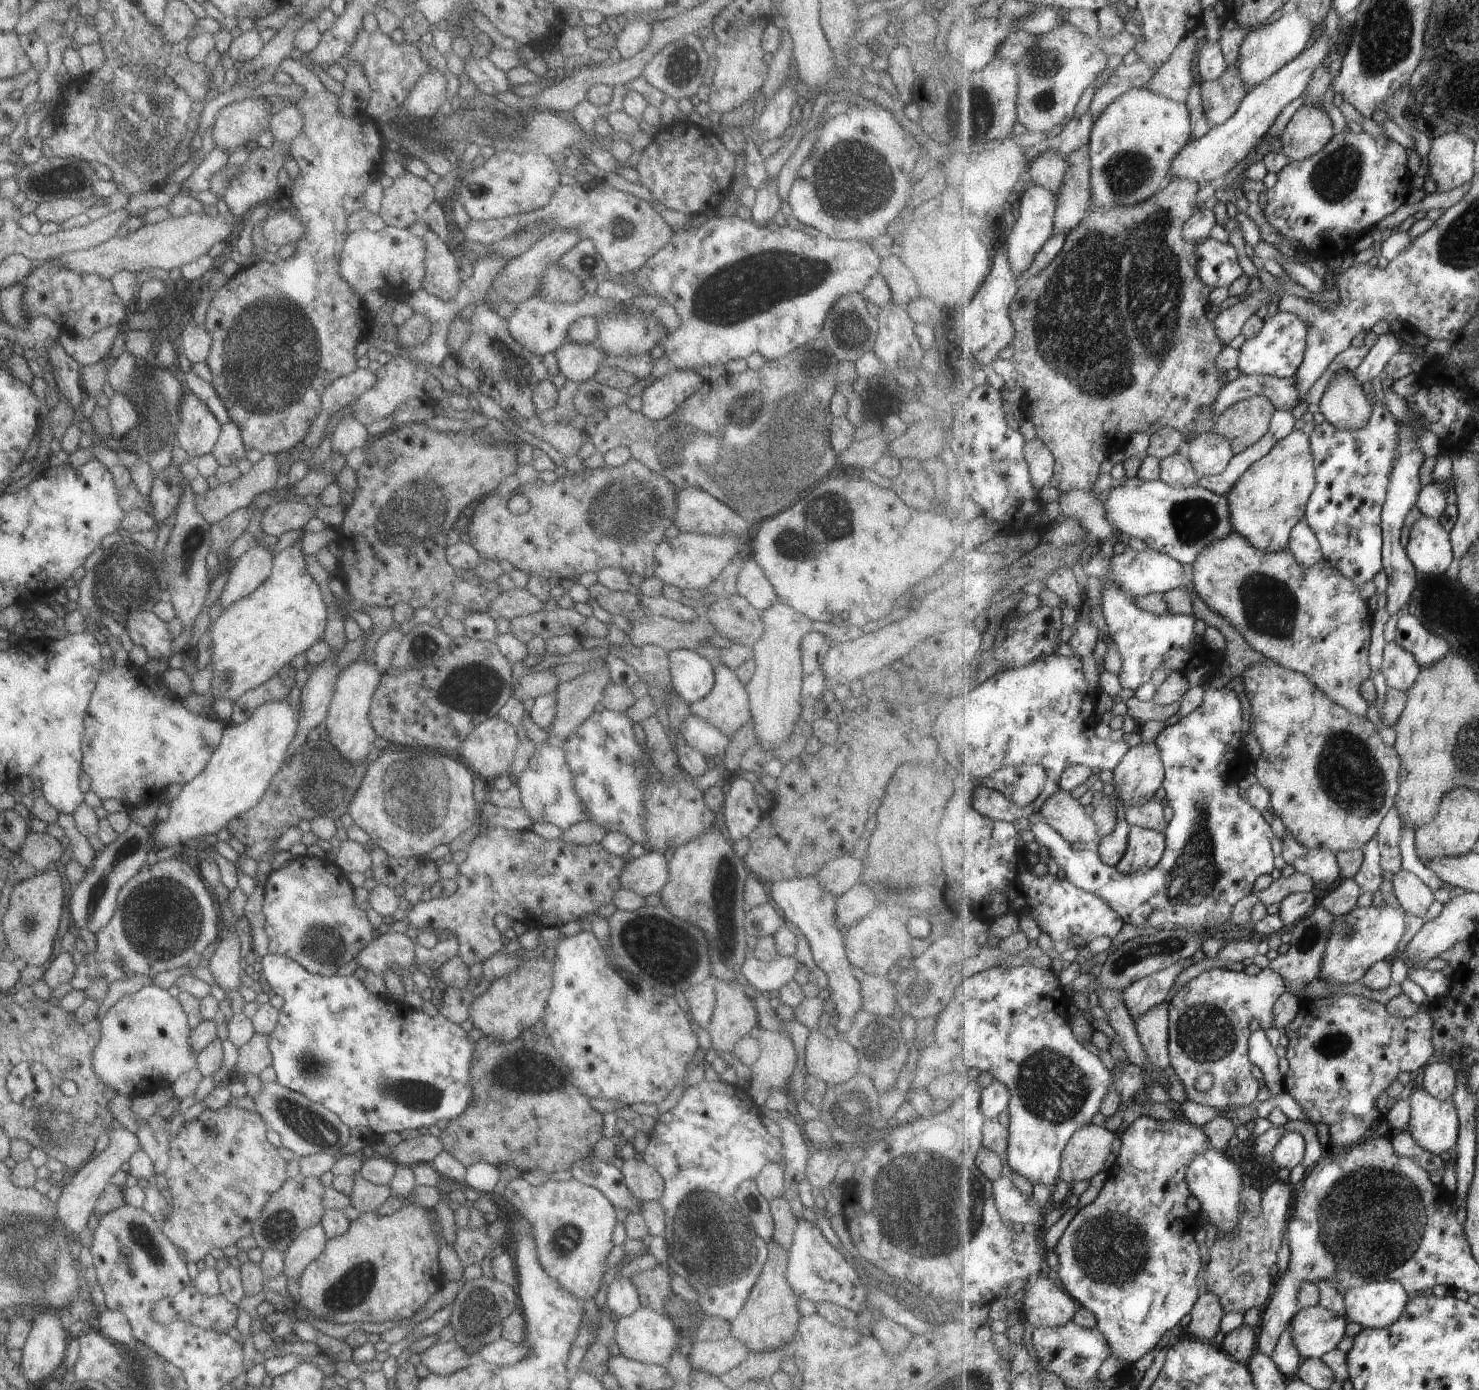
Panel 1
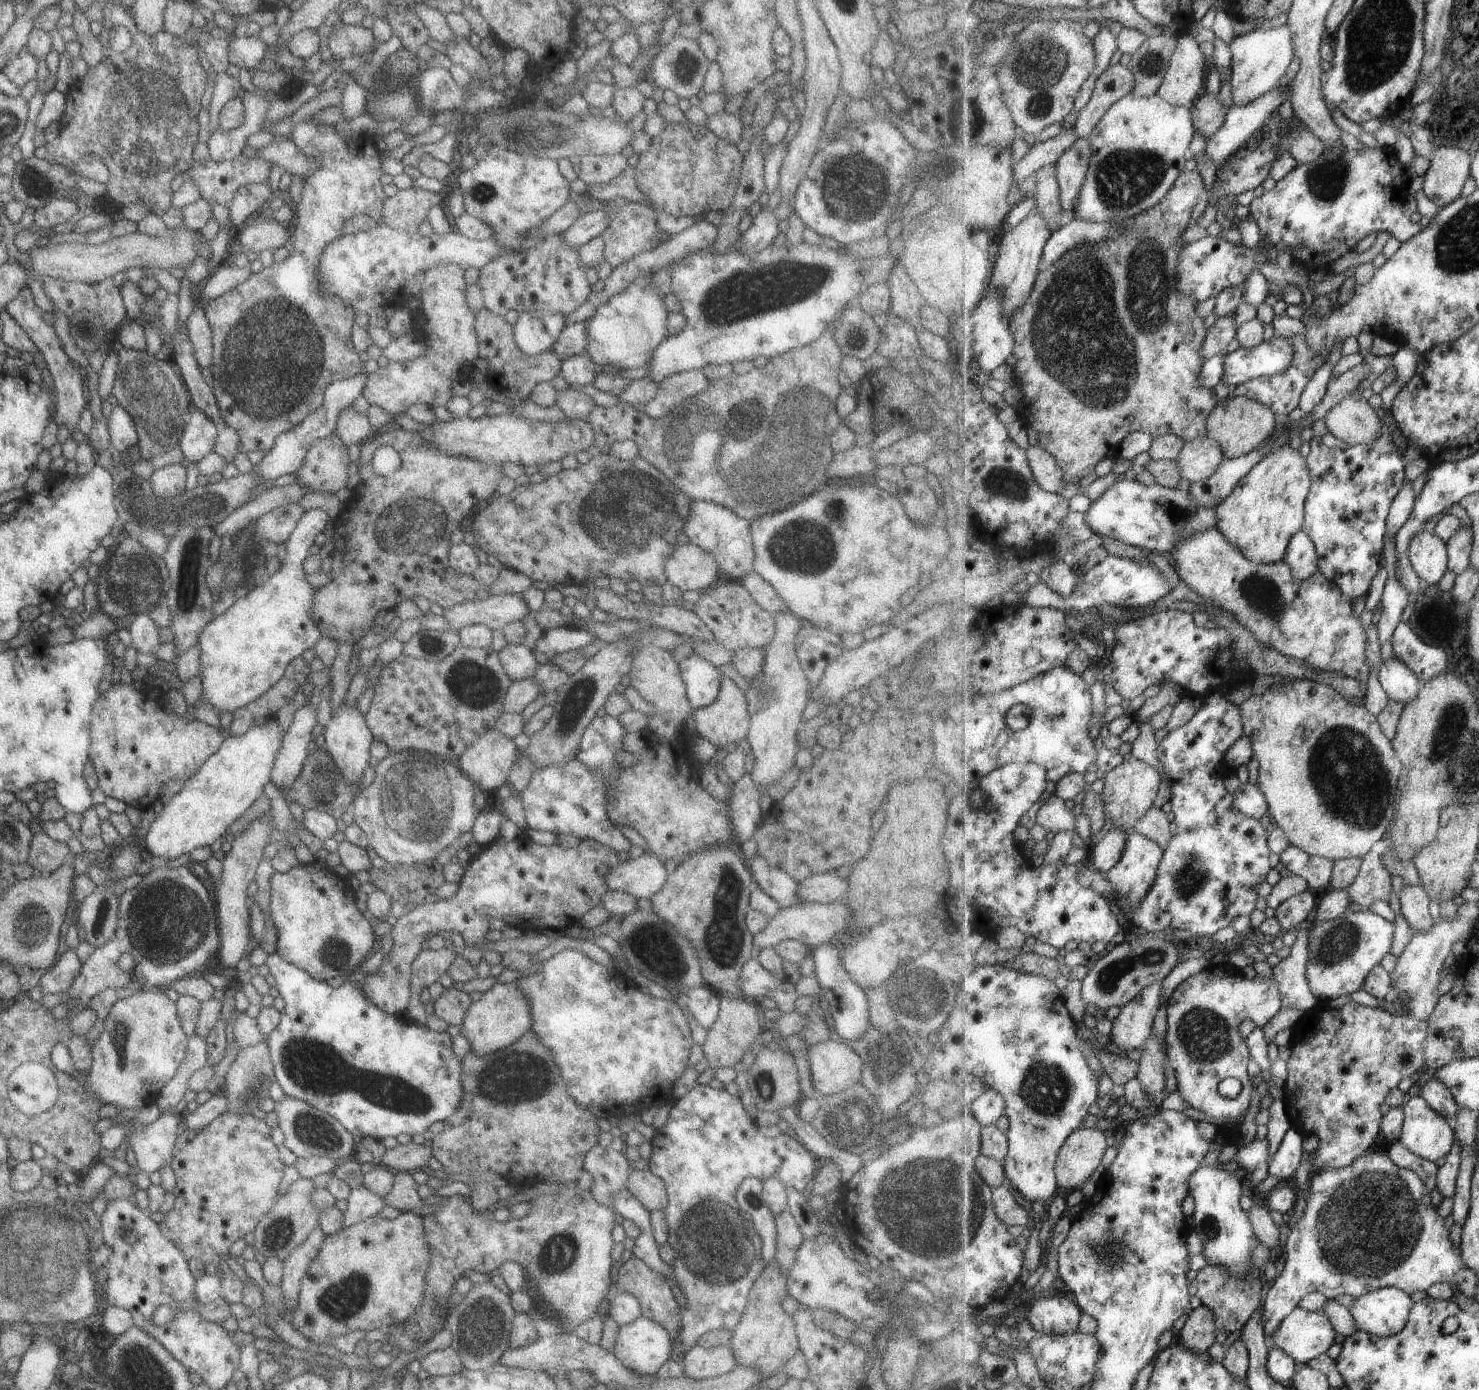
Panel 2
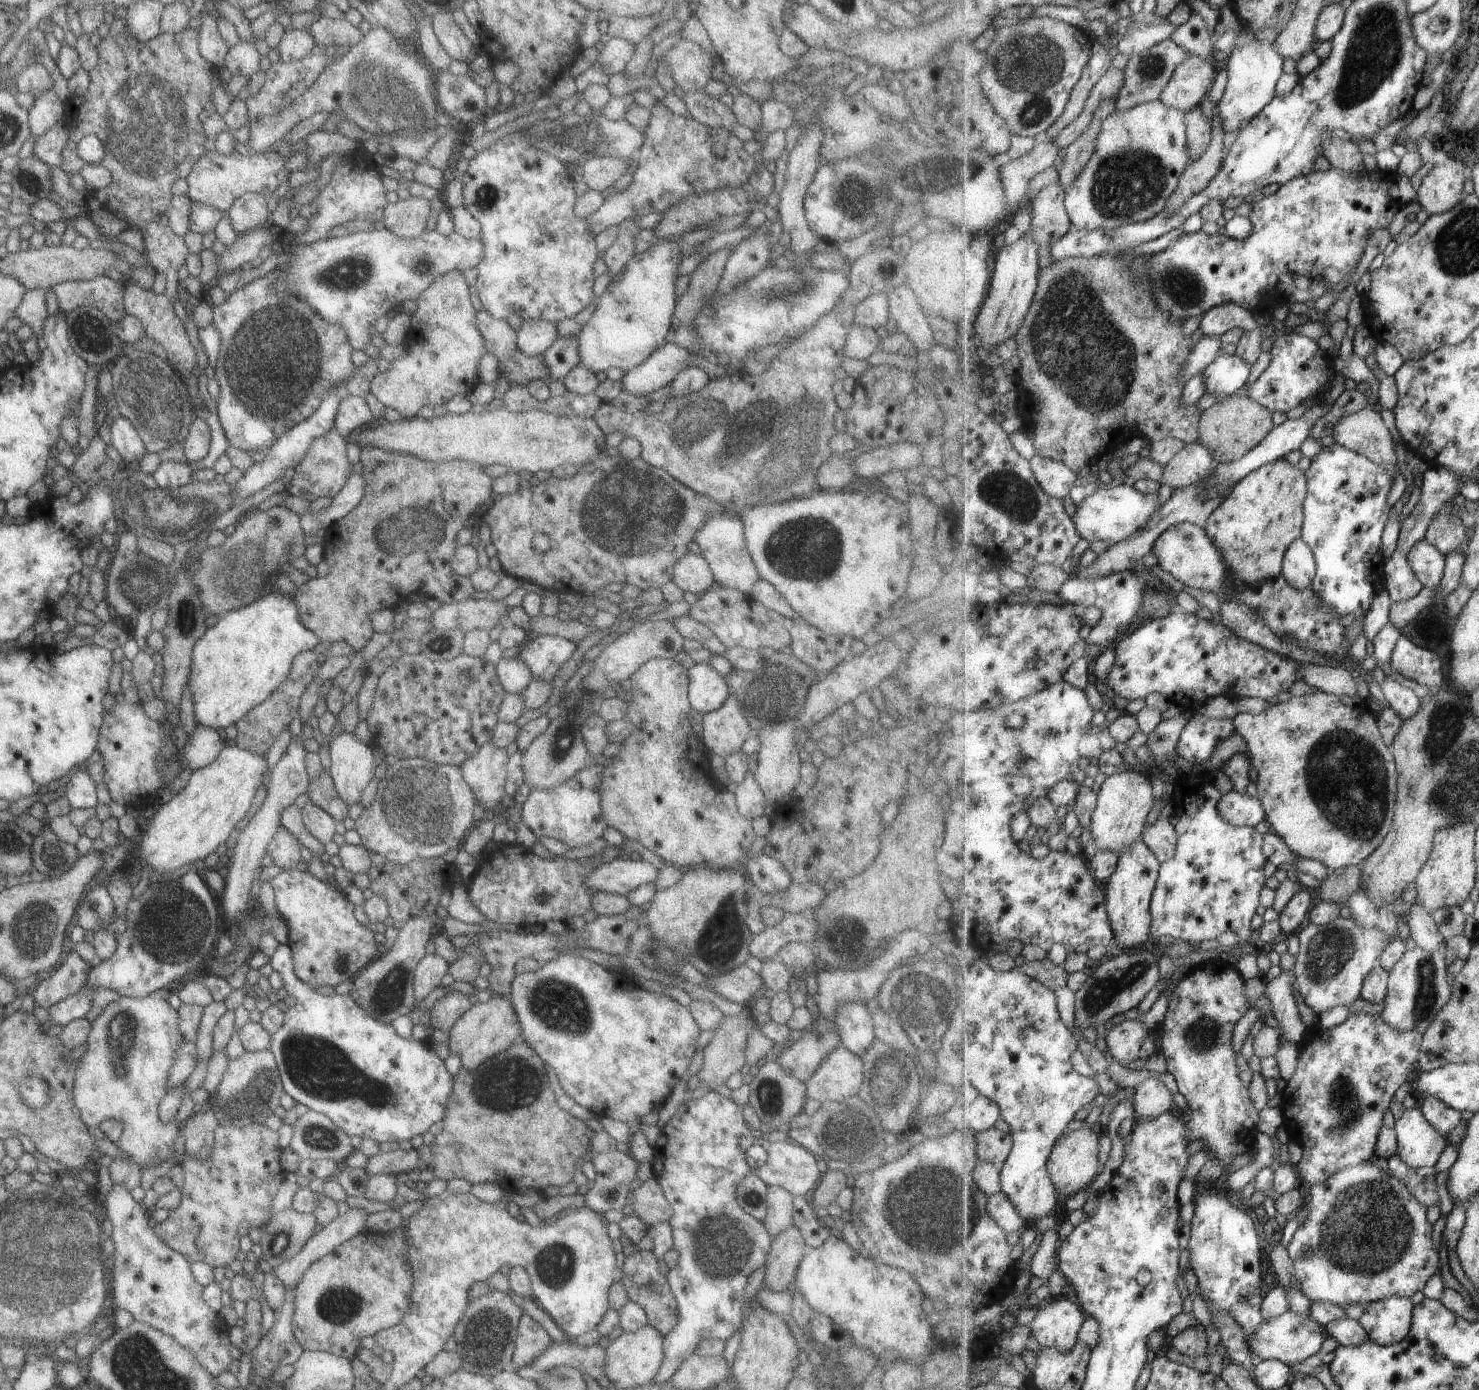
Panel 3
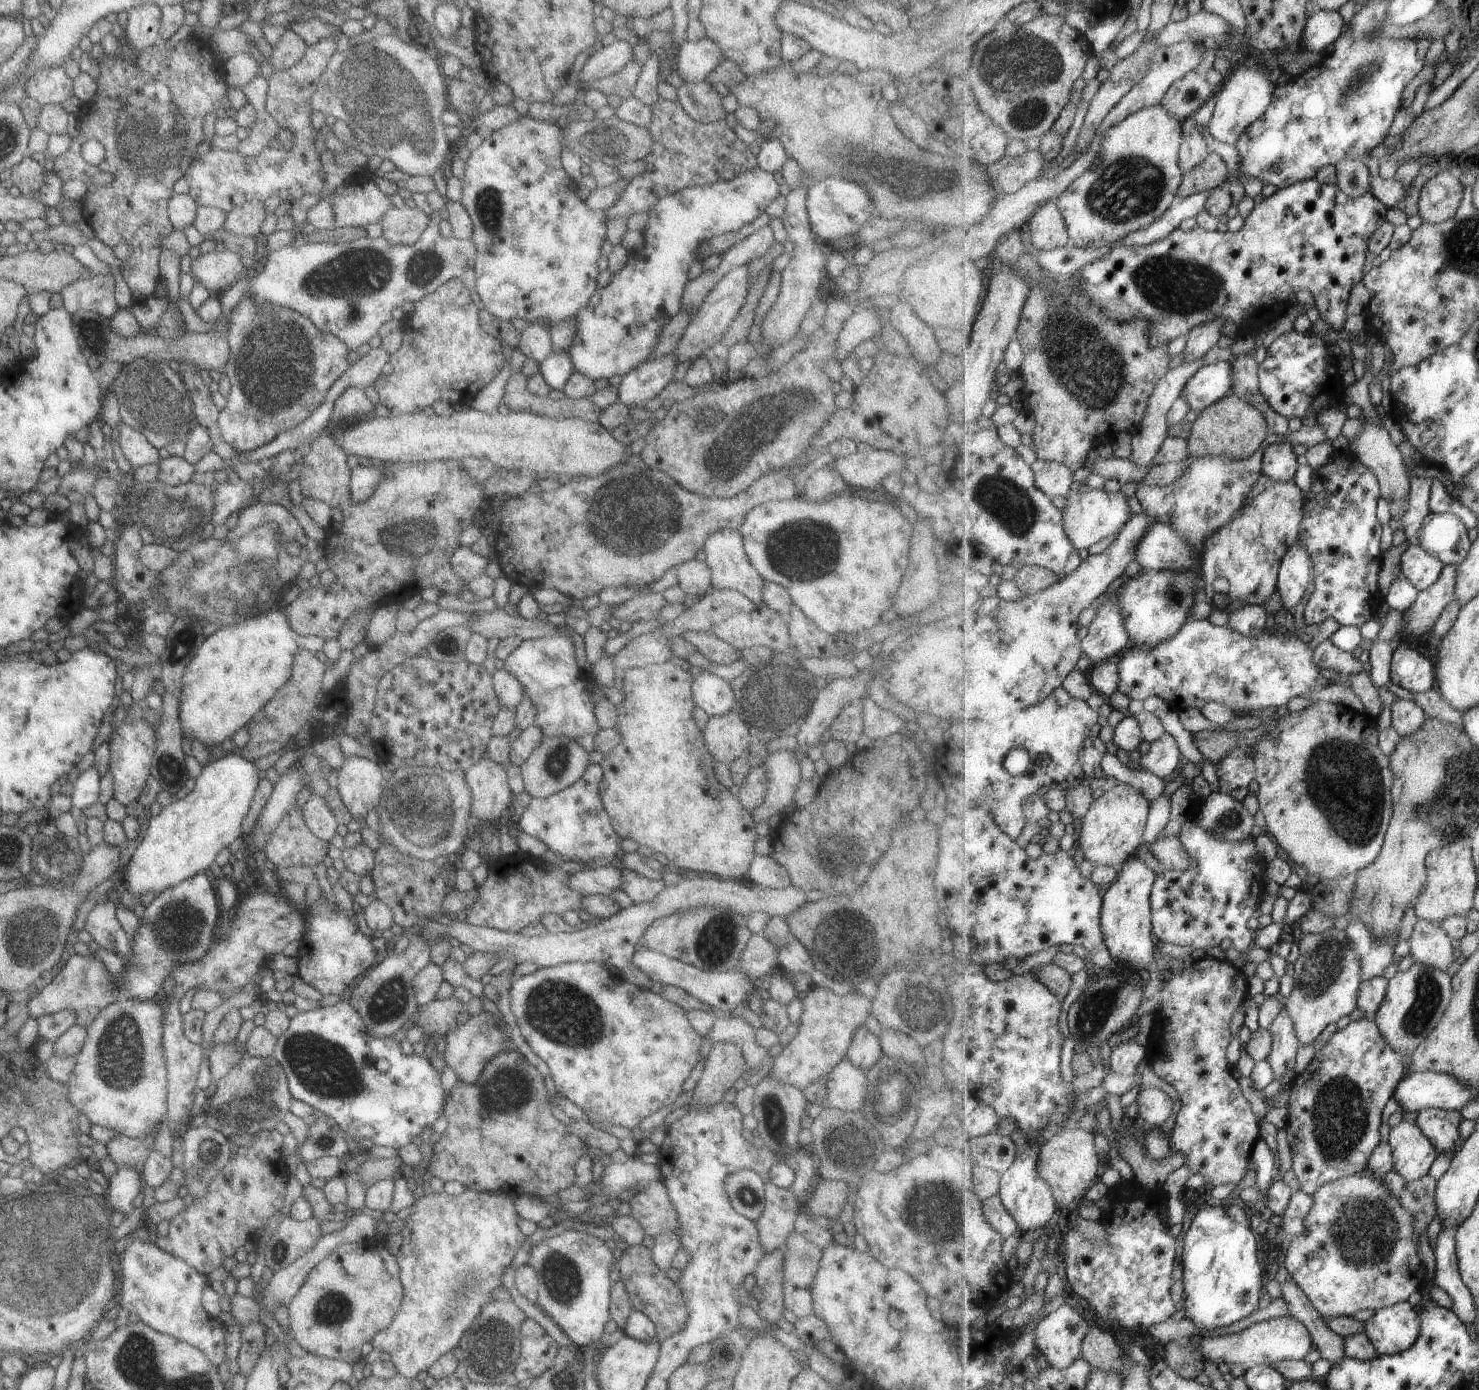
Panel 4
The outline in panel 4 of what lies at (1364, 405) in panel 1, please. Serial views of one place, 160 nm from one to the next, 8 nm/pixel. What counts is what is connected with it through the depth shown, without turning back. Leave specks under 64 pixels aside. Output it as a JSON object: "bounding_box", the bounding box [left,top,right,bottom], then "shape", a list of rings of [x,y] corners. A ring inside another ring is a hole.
{"bounding_box":[1348,420,1412,526],"shape":[[[1364,420],[1365,426],[1363,432],[1352,441],[1349,441],[1348,454],[1359,459],[1367,468],[1370,468],[1376,477],[1380,480],[1380,489],[1382,498],[1390,502],[1391,524],[1393,526],[1402,526],[1405,513],[1410,507],[1410,492],[1412,487],[1412,477],[1407,472],[1404,453],[1400,448],[1393,444],[1389,432],[1382,426],[1372,424],[1368,420]]]}

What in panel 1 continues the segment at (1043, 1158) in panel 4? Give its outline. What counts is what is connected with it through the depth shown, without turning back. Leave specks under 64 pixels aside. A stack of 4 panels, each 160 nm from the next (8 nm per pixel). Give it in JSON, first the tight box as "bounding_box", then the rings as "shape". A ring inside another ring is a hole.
{"bounding_box":[1060,1123,1118,1186],"shape":[[[1092,1123],[1080,1128],[1065,1147],[1060,1178],[1072,1186],[1099,1174],[1105,1168],[1107,1156],[1113,1152],[1118,1134]]]}

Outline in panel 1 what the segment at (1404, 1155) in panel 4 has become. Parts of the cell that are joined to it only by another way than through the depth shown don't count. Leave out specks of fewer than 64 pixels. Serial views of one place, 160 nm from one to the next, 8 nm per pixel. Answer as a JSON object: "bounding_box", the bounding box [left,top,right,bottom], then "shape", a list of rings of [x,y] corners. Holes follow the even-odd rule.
{"bounding_box":[1408,1086,1460,1152],"shape":[[[1417,1086],[1409,1096],[1412,1108],[1408,1130],[1429,1152],[1453,1152],[1460,1134],[1460,1116],[1455,1101],[1442,1101]]]}

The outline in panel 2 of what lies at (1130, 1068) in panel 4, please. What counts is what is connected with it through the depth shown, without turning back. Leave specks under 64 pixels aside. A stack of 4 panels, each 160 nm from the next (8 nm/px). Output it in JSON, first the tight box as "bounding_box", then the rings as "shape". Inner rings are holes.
{"bounding_box":[1107,983,1163,1052],"shape":[[[1155,983],[1122,1007],[1112,1021],[1107,1039],[1124,1052],[1144,1047],[1153,1034],[1153,1022],[1163,1003],[1162,992],[1162,983]]]}

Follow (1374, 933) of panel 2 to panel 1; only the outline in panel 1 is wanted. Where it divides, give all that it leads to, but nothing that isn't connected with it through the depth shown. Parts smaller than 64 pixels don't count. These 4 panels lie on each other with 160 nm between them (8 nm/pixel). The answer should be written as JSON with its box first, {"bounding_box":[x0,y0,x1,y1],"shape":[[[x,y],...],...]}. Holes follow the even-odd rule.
{"bounding_box":[1319,905,1409,988],"shape":[[[1371,905],[1355,907],[1349,914],[1336,917],[1319,978],[1326,979],[1330,988],[1361,980],[1374,964],[1397,954],[1396,948],[1405,934],[1405,928],[1409,931],[1408,917],[1409,914],[1403,908],[1398,910],[1390,905],[1385,905],[1384,908]]]}

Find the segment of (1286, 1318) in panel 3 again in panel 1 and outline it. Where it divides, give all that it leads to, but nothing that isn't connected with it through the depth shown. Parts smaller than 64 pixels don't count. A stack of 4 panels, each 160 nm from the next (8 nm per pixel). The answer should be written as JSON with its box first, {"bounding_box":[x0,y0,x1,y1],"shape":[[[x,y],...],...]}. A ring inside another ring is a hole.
{"bounding_box":[1290,1304,1349,1360],"shape":[[[1321,1304],[1306,1309],[1301,1308],[1297,1316],[1290,1322],[1293,1340],[1303,1360],[1321,1359],[1329,1351],[1338,1348],[1338,1344],[1346,1337],[1347,1324],[1349,1324],[1347,1317],[1339,1316],[1336,1312],[1326,1309]]]}

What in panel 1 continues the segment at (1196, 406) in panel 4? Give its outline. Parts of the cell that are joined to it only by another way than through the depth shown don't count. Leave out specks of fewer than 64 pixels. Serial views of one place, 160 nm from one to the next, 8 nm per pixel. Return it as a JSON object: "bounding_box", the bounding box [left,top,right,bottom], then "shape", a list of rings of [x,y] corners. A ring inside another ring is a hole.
{"bounding_box":[1238,311,1308,378],"shape":[[[1280,311],[1265,319],[1259,336],[1246,339],[1240,348],[1238,370],[1246,375],[1271,375],[1285,378],[1295,375],[1308,348],[1308,322],[1295,313]]]}

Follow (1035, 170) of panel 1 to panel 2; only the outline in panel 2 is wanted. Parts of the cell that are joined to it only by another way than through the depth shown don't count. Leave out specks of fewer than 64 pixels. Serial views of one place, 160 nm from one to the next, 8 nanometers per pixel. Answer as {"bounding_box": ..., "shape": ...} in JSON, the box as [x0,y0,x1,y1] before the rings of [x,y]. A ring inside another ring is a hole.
{"bounding_box":[1034,165,1070,229],"shape":[[[1056,165],[1044,166],[1037,174],[1034,194],[1038,211],[1048,221],[1050,227],[1057,229],[1065,226],[1070,217],[1064,211],[1060,199],[1060,184],[1056,173]]]}

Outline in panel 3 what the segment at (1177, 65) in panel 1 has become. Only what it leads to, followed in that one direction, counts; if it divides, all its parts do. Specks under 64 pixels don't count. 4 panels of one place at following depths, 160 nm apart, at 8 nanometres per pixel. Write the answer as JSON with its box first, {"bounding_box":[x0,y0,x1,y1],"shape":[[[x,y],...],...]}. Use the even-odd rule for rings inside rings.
{"bounding_box":[1160,55,1215,113],"shape":[[[1187,55],[1176,68],[1160,99],[1170,107],[1188,113],[1196,109],[1210,93],[1215,82],[1215,68],[1199,55]]]}

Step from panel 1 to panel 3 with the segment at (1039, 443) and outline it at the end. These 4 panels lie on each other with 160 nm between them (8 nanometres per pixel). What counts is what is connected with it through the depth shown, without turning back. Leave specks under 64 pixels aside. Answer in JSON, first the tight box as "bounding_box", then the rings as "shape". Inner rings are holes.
{"bounding_box":[1031,454,1078,500],"shape":[[[1035,454],[1031,459],[1032,469],[1044,491],[1052,497],[1063,500],[1071,488],[1078,484],[1077,473],[1064,462]]]}

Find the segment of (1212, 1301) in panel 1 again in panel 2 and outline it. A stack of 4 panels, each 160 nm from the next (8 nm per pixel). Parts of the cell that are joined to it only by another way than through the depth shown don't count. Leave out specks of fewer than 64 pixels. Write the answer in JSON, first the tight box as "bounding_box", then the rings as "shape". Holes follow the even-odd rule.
{"bounding_box":[1176,1304,1217,1354],"shape":[[[1201,1304],[1189,1314],[1185,1326],[1176,1334],[1176,1341],[1199,1354],[1215,1344],[1217,1333],[1215,1313]]]}

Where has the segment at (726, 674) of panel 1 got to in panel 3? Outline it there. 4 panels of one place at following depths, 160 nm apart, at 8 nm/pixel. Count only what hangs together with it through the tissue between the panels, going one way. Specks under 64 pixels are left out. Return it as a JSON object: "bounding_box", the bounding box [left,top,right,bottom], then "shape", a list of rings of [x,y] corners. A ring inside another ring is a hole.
{"bounding_box":[700,692,752,759],"shape":[[[732,692],[719,708],[702,713],[700,725],[701,740],[705,748],[723,759],[739,751],[741,744],[751,736],[752,730]]]}

